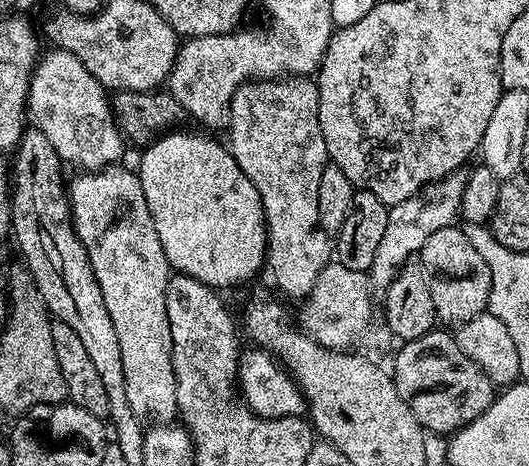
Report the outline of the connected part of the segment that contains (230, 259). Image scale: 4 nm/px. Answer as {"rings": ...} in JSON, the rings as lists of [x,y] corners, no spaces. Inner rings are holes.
{"rings":[[[174,131],[164,134],[144,146],[139,176],[143,195],[147,199],[147,211],[155,223],[159,243],[163,243],[163,255],[167,255],[170,270],[199,279],[205,285],[237,285],[249,281],[267,261],[269,236],[265,230],[265,212],[261,206],[255,183],[243,175],[239,163],[224,144],[212,141],[204,132],[185,133]]]}

